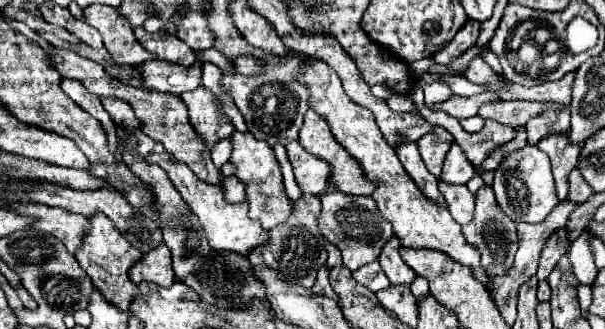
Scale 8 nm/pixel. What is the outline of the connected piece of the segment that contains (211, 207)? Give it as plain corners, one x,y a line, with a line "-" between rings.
135,132
137,140
139,140
139,148
137,152
151,164
159,164
171,178
171,182
175,184
175,188
179,190
179,194
183,196
183,200
191,206
191,210
197,214
205,234
207,234
207,240
209,240
209,246
215,248
215,250
231,250
231,252
237,252
237,254
243,254
247,256
253,248
257,246
263,246
269,242
269,232
263,230
259,226
259,222
255,222
253,218
247,216
247,200
239,202
239,204
231,204
223,198
223,188
221,186
213,186
213,184
207,184
203,180
199,180
187,166
183,166
181,162
175,162
167,152
165,148
151,140
149,136
145,136
143,132

